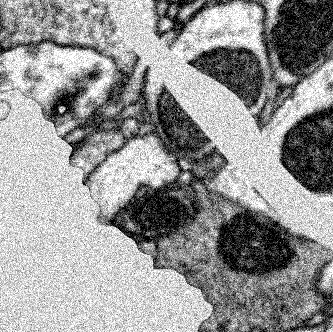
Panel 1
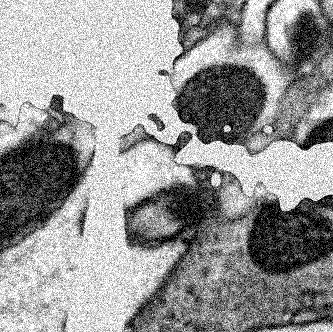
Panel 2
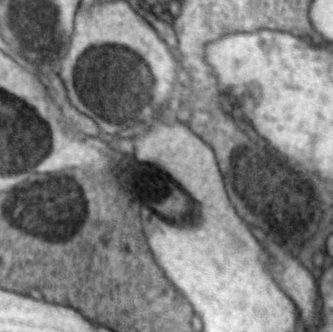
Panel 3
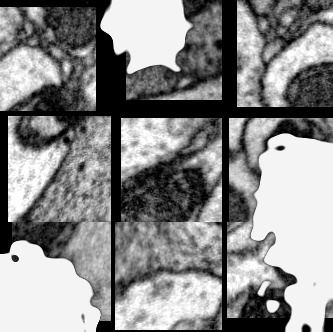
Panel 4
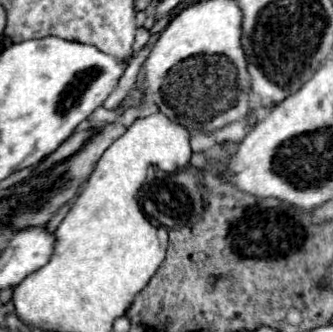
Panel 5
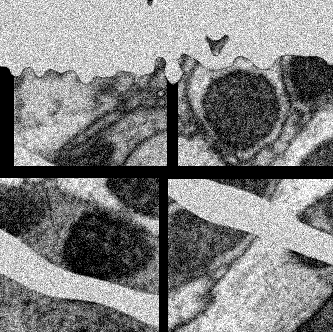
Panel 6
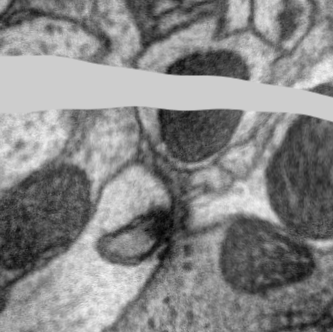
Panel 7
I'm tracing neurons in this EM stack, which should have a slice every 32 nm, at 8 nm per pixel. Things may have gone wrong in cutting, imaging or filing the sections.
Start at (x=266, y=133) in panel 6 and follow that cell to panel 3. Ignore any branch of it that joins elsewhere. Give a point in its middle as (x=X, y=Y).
(x=113, y=69)

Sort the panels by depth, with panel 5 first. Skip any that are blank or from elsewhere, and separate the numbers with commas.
5, 1, 6, 3, 4, 2, 7

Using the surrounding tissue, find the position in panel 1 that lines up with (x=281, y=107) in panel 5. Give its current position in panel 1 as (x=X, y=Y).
(x=292, y=93)

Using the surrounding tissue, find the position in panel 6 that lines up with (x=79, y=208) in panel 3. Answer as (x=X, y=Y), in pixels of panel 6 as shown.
(x=72, y=248)

